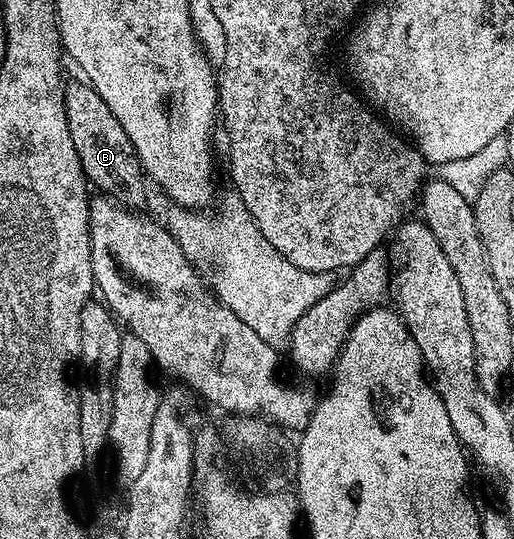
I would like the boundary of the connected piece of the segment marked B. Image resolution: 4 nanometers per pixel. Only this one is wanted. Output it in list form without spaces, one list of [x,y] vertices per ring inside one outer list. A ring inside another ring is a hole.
[[[69,79],[64,89],[64,113],[67,115],[67,129],[71,129],[71,141],[75,144],[75,153],[79,153],[81,168],[86,180],[94,188],[98,187],[102,196],[111,198],[122,207],[141,209],[145,203],[145,183],[147,176],[141,170],[141,162],[131,145],[131,137],[127,137],[123,125],[115,121],[115,113],[111,112],[110,106],[101,98],[98,91],[83,79]]]

